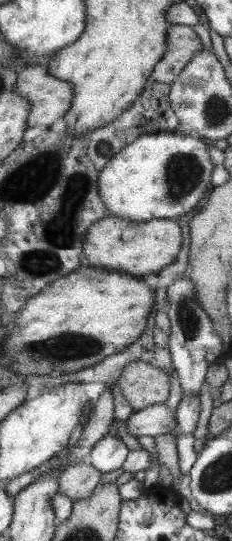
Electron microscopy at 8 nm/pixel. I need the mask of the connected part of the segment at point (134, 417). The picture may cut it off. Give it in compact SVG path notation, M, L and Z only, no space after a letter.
M153 404L140 410L135 410L124 421L127 433L139 437L148 435L155 437L171 433L177 427L174 411L169 410L165 404Z

